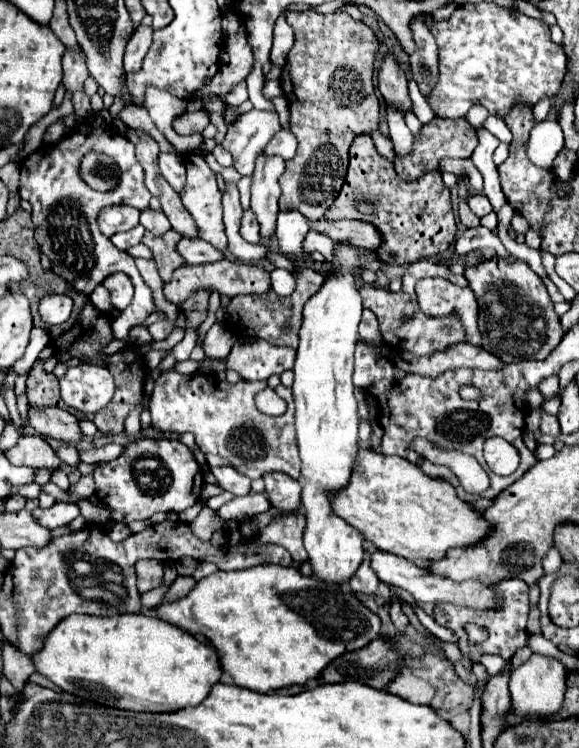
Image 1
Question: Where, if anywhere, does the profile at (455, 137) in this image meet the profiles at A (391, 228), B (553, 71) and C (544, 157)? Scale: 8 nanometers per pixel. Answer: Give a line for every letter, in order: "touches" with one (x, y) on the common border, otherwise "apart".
A: touches (415, 179)
B: touches (449, 118)
C: apart

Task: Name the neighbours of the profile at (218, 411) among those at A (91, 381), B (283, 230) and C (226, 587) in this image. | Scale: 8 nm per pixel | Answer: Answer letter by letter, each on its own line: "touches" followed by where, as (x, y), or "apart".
A: apart
B: apart
C: apart

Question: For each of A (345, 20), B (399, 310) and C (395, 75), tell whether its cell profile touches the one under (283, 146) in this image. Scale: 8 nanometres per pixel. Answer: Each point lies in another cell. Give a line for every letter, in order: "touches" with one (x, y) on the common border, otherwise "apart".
A: touches (297, 144)
B: apart
C: apart

